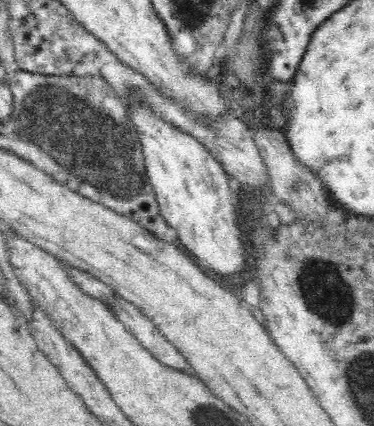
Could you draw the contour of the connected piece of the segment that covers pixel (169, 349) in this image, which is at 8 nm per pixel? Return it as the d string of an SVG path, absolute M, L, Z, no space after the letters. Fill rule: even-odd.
M121 299L120 305L113 308L126 327L140 340L146 350L156 356L160 362L169 367L185 372L189 376L198 377L190 362L180 353L173 343L170 343L162 332L135 305Z

